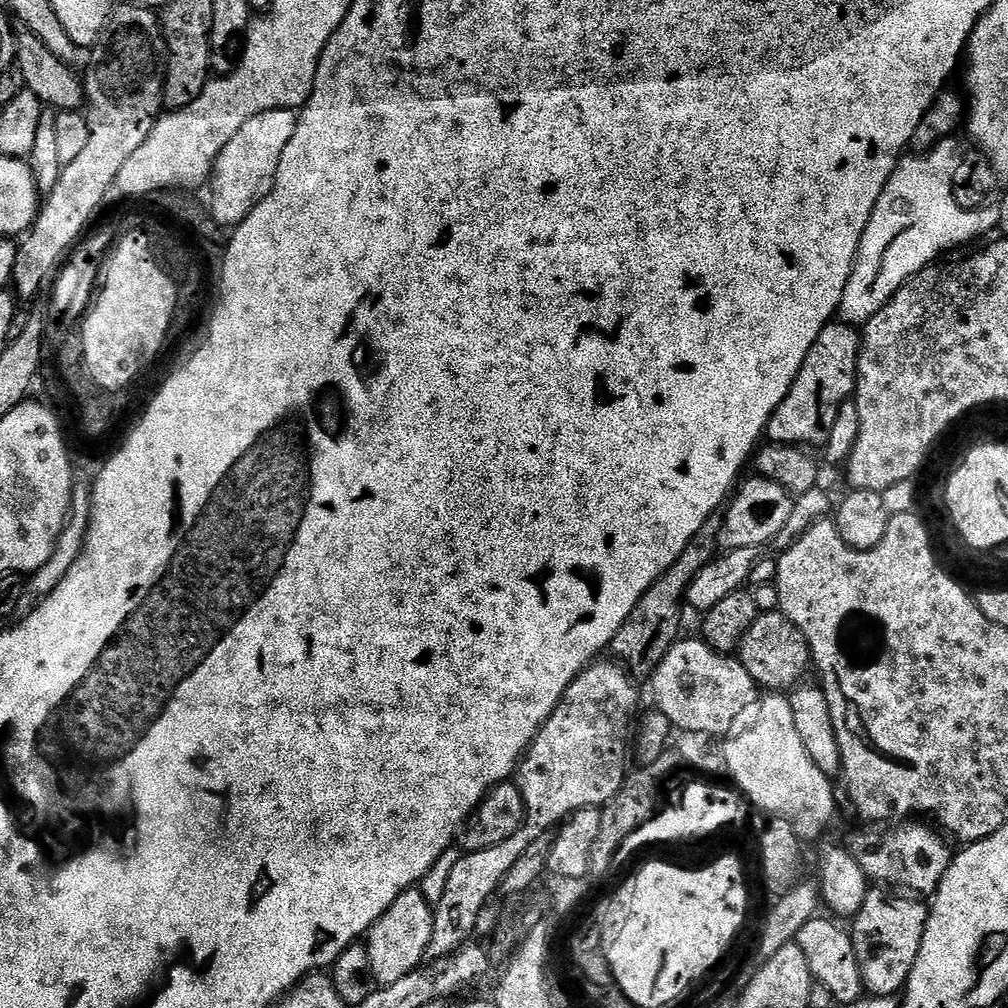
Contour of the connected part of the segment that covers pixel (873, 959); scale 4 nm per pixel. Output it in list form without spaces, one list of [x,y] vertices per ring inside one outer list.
[[[884,886],[869,887],[866,902],[862,902],[862,910],[851,921],[850,927],[860,977],[869,997],[895,997],[903,993],[910,978],[910,970],[920,953],[928,910],[929,905],[923,899]]]

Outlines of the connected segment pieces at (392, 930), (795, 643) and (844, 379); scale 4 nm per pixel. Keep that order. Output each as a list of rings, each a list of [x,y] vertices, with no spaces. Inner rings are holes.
[[[419,887],[407,888],[402,894],[398,894],[398,898],[394,898],[386,914],[382,914],[382,918],[374,922],[374,926],[366,933],[366,943],[370,954],[370,975],[377,985],[398,982],[398,978],[406,978],[406,974],[410,974],[425,963],[430,946],[433,911],[433,905],[429,904]]]
[[[779,610],[761,612],[757,616],[750,630],[746,630],[740,640],[738,659],[757,686],[772,694],[784,694],[797,687],[805,679],[804,671],[810,668],[806,638],[798,630],[798,626],[794,626],[794,622],[790,622]]]
[[[833,322],[818,334],[814,346],[810,346],[810,354],[806,354],[806,362],[798,370],[798,378],[790,386],[786,398],[774,410],[768,420],[766,436],[773,444],[795,444],[809,450],[819,449],[830,438],[830,429],[838,419],[838,410],[856,391],[856,371],[860,357],[861,333],[851,324]]]

